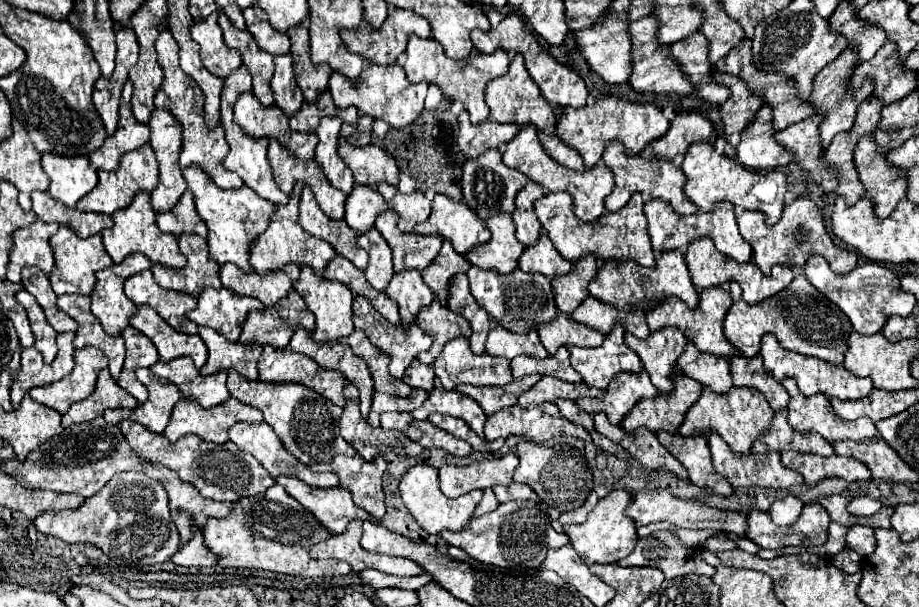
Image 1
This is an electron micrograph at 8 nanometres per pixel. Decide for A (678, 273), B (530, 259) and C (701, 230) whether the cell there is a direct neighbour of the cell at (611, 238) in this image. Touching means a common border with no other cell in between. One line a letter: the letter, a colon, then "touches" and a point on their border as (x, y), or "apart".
A: touches (632, 261)
B: touches (557, 249)
C: touches (647, 230)

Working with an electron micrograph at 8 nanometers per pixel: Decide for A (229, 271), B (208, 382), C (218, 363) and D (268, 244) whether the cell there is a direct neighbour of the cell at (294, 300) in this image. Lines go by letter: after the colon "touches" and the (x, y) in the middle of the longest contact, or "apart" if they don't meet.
A: touches (280, 301)
B: apart
C: touches (250, 343)
D: apart

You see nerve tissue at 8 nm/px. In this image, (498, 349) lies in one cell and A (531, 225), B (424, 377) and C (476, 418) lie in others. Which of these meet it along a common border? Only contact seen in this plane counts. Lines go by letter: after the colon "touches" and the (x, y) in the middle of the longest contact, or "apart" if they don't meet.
A: apart
B: apart
C: apart

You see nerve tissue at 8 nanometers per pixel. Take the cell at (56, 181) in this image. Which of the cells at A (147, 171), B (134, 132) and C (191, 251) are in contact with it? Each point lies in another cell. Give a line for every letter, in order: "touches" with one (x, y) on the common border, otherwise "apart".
A: touches (91, 190)
B: touches (91, 165)
C: apart

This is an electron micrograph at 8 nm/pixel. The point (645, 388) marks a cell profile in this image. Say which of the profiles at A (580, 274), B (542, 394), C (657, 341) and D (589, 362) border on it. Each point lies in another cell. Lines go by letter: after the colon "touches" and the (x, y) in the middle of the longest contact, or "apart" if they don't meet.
A: apart
B: touches (591, 396)
C: touches (651, 380)
D: touches (623, 372)

